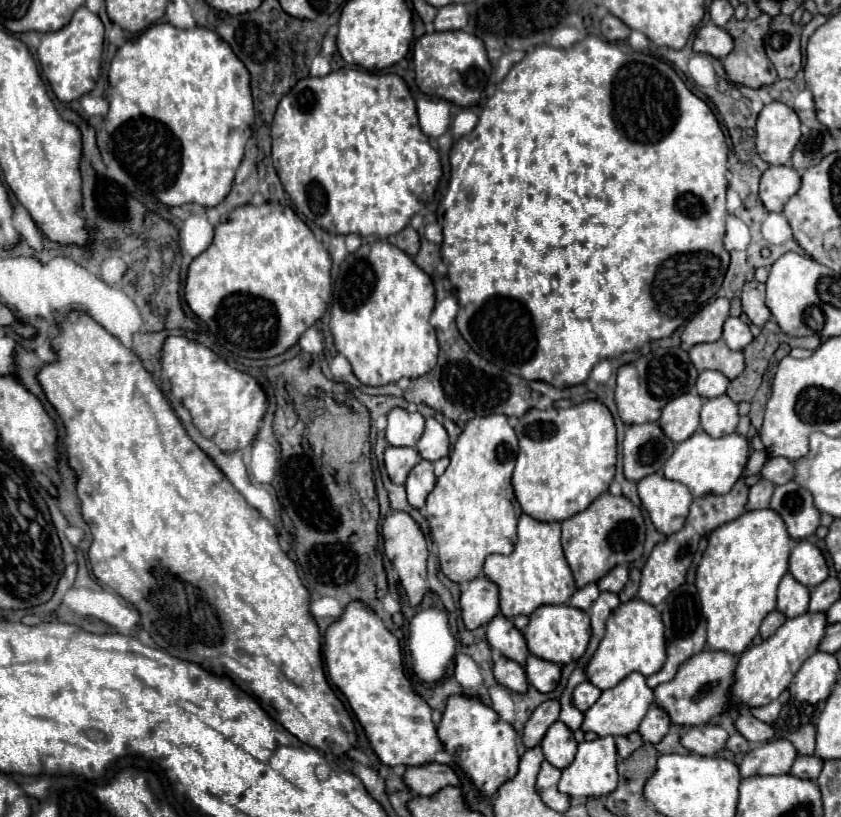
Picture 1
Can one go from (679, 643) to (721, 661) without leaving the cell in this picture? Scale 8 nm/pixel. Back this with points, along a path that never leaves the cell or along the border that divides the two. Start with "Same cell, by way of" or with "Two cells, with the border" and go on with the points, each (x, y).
Two cells, with the border (653, 689), (656, 686), (673, 680), (680, 666), (688, 658), (699, 654), (707, 647)

